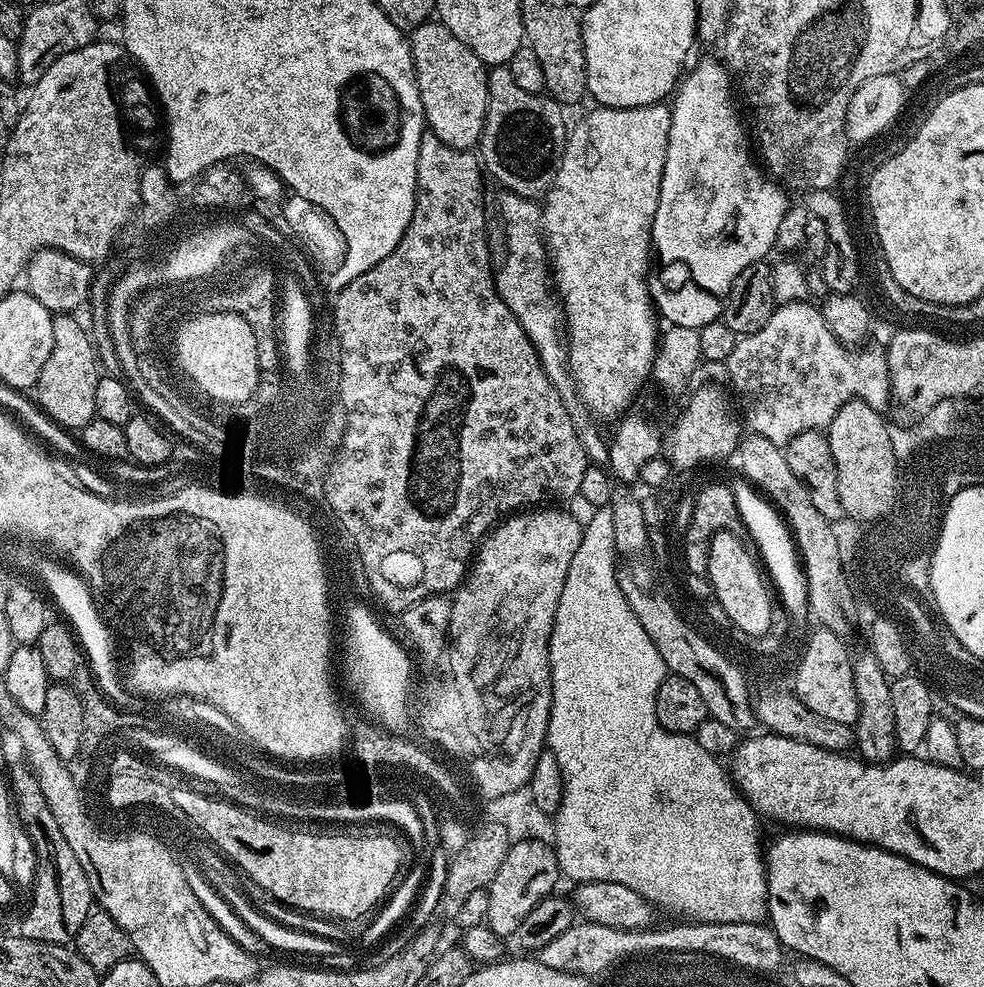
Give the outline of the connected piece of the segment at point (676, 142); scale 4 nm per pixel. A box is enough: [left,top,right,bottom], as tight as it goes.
[648,60,790,329]

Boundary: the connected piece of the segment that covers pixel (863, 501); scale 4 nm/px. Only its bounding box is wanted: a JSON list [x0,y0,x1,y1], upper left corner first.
[826,400,893,521]

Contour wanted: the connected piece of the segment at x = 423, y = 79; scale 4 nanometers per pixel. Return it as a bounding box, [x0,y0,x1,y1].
[410,18,488,150]

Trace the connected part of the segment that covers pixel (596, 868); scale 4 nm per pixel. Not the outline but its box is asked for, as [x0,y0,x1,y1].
[546,510,768,923]

